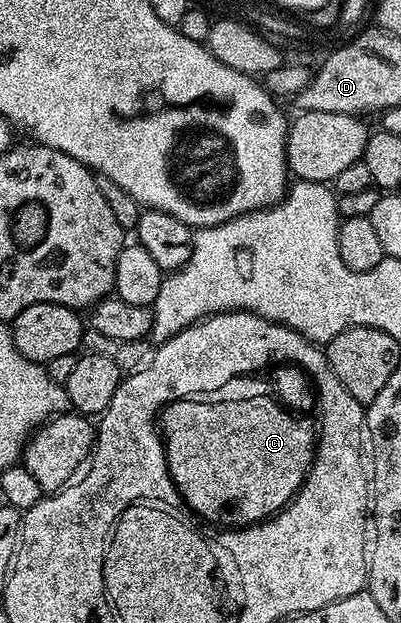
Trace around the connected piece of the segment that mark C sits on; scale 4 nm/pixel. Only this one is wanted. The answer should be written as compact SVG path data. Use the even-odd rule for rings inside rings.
M180 401L176 408L167 408L161 411L162 426L160 433L162 441L166 443L166 463L168 464L170 475L174 481L174 486L178 489L178 498L184 503L185 509L189 511L191 515L203 518L206 522L215 522L216 525L222 526L218 528L241 528L244 526L253 526L255 522L264 522L279 510L283 510L284 507L290 503L294 498L294 493L302 487L302 482L306 479L306 473L309 472L310 466L314 462L314 456L316 453L316 447L310 442L310 426L306 426L306 422L298 422L298 418L290 418L290 414L284 413L281 401L256 402L254 408L250 408L250 404L242 404L240 412L214 412L216 408L210 408L210 406L200 406L200 404L184 404ZM190 410L200 410L200 440L194 438L194 444L190 440L190 434L188 434L188 440L184 438L182 434L182 424L184 424L184 418L182 414L186 412L190 414Z

